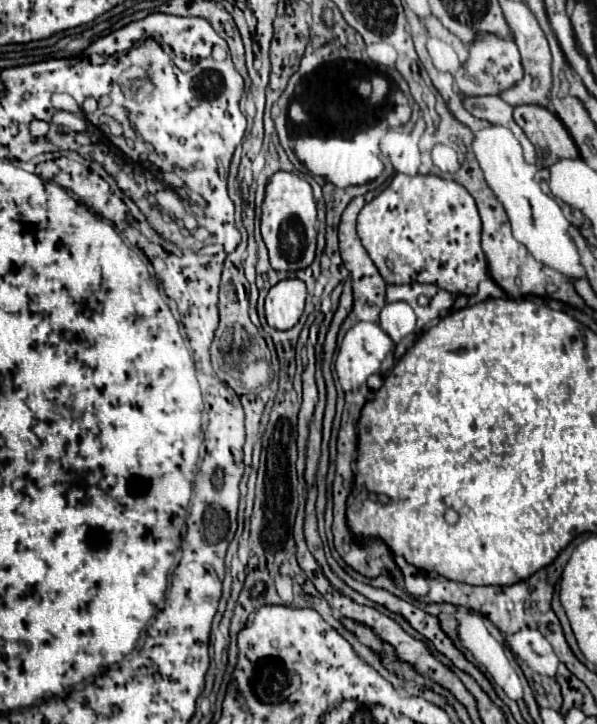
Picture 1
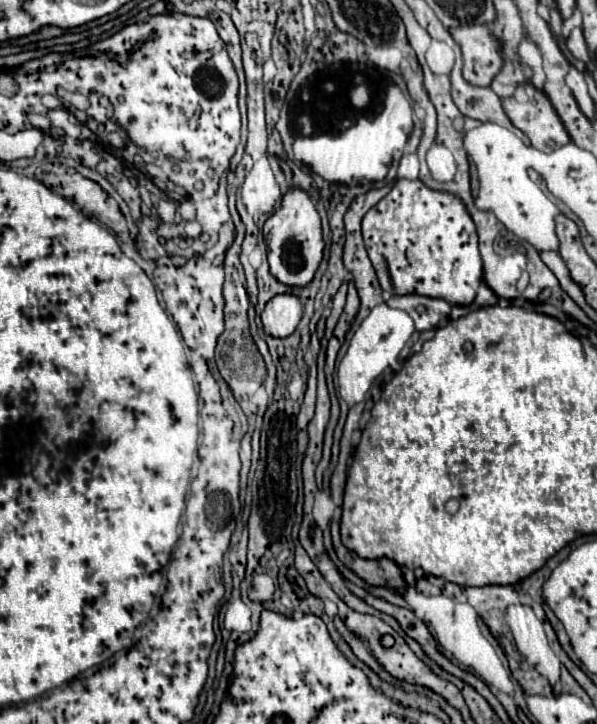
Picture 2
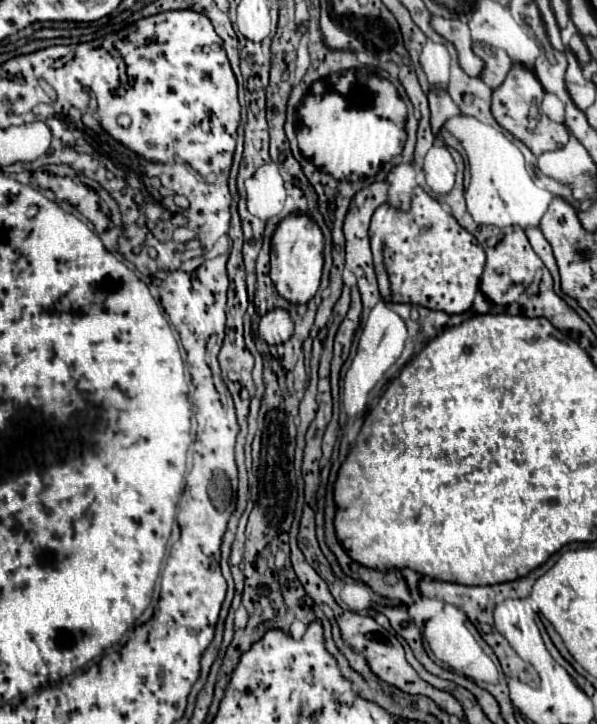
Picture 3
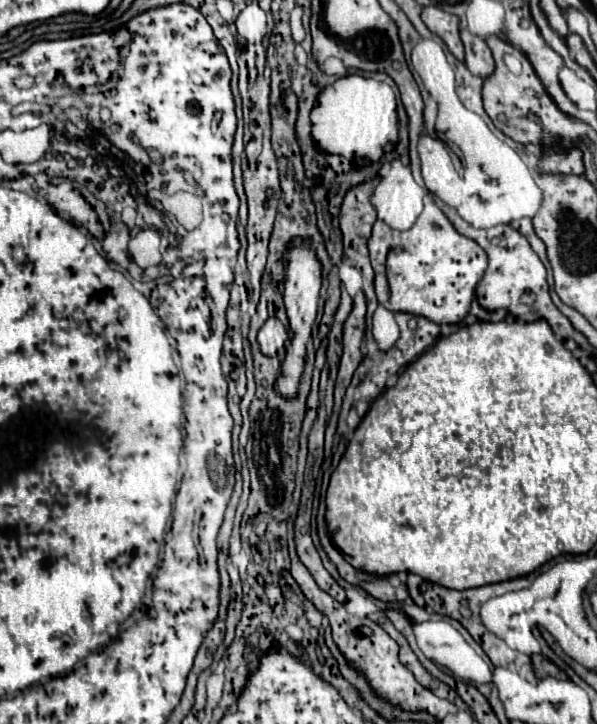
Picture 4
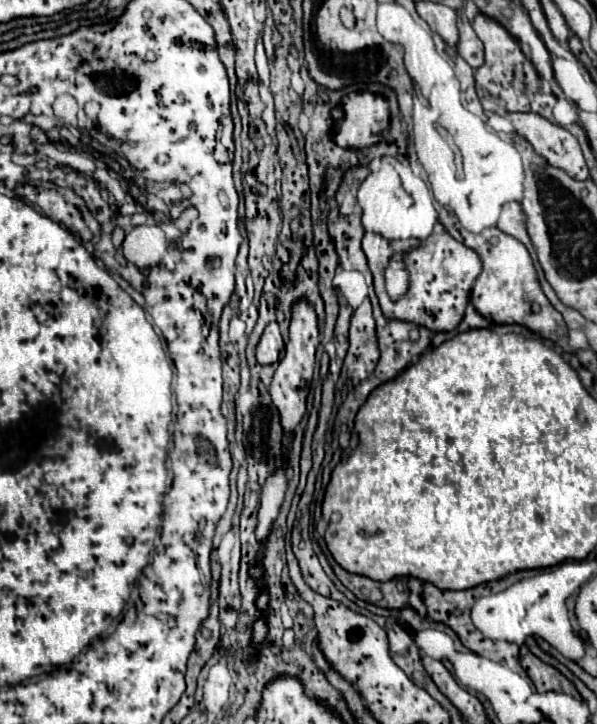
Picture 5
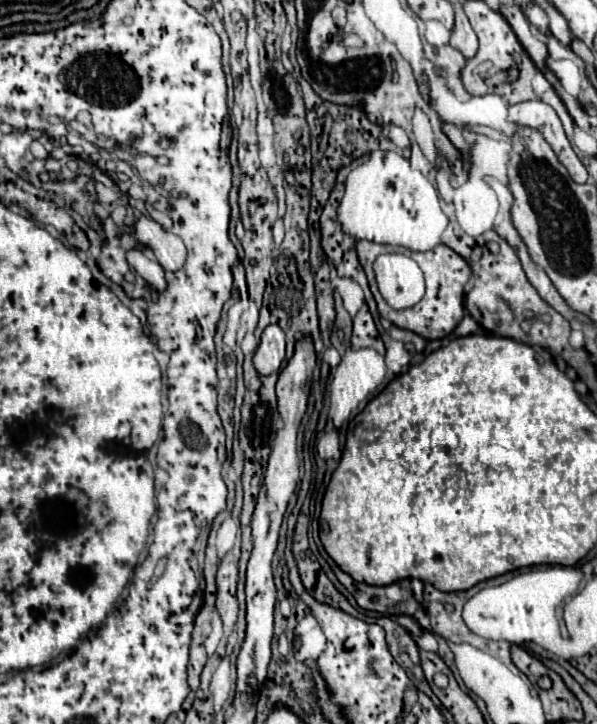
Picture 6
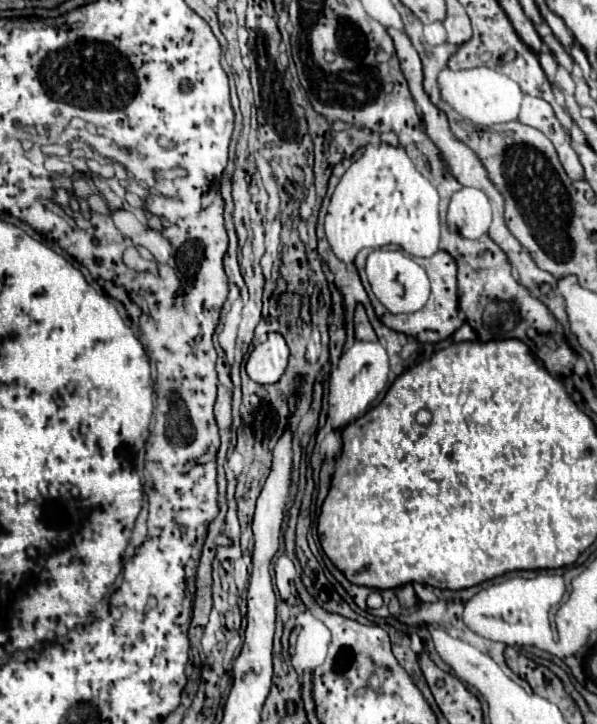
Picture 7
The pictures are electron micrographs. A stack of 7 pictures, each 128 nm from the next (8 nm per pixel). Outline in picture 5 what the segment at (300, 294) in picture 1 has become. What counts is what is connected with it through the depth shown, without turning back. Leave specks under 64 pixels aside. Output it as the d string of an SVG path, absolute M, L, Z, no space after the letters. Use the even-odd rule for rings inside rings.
M276 322L268 324L260 342L258 342L258 348L256 348L256 358L260 364L276 364L280 360L280 354L284 350L284 340L282 340L282 334L280 334L280 328Z

